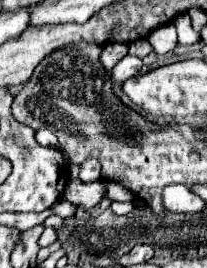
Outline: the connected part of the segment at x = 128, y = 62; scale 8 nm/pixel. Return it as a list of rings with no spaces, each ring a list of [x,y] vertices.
[[[127,55],[125,59],[121,59],[121,61],[117,63],[117,67],[111,69],[111,79],[123,83],[123,81],[127,81],[129,77],[135,77],[141,67],[143,67],[143,59],[133,57],[133,55]]]

